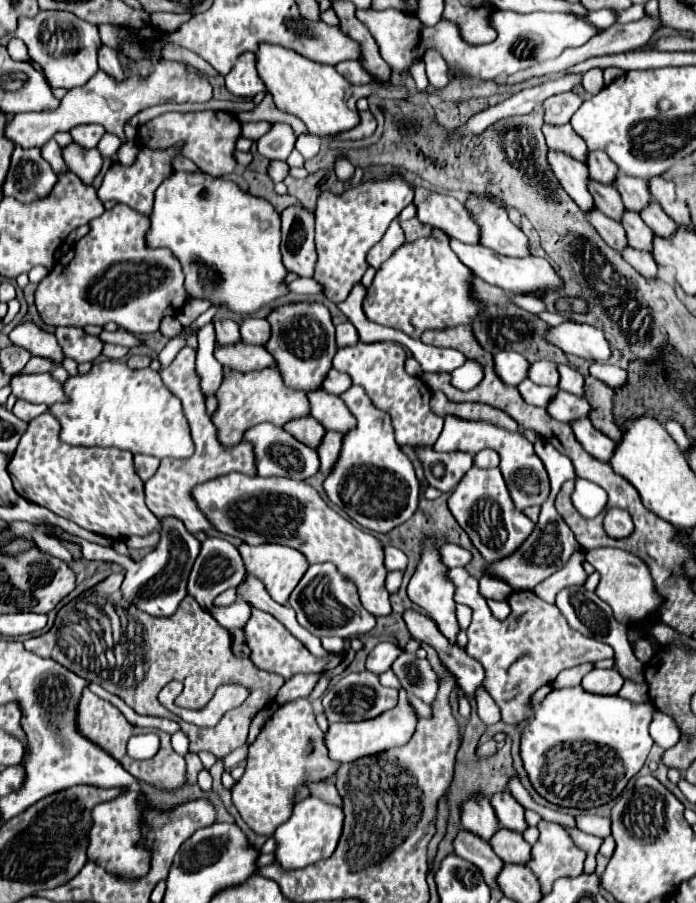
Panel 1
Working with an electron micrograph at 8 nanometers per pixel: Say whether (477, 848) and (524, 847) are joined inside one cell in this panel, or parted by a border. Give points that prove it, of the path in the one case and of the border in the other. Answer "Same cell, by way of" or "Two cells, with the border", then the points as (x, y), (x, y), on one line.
Two cells, with the border (489, 841), (490, 846), (492, 846), (492, 850), (494, 850), (494, 852), (505, 863)

